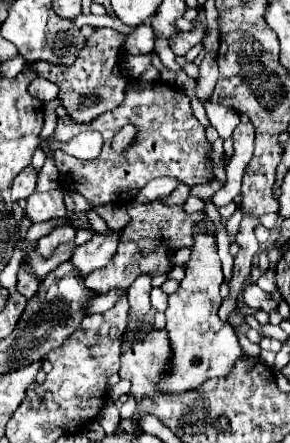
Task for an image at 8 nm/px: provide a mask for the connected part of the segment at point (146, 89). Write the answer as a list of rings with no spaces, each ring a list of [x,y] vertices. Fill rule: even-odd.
[[[132,79],[126,85],[124,101],[116,109],[96,117],[86,127],[100,131],[104,137],[104,147],[98,159],[80,161],[60,149],[52,153],[52,159],[60,171],[60,185],[68,191],[82,193],[94,205],[128,205],[138,195],[138,189],[156,177],[174,177],[184,185],[198,185],[214,179],[212,145],[206,141],[204,127],[192,113],[188,95],[176,85],[164,83],[160,79]],[[126,123],[136,125],[138,133],[132,145],[128,145],[122,153],[114,153],[114,125]]]

